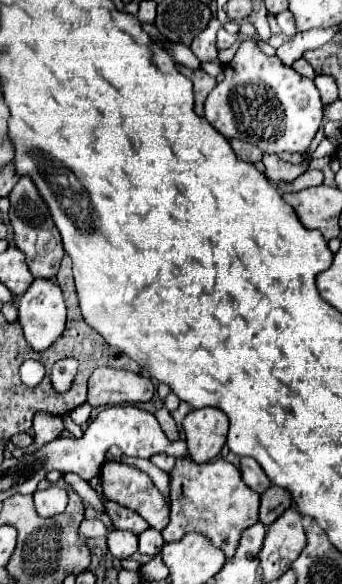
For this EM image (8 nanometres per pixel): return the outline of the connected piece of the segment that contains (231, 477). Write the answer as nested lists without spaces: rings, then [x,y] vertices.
[[[189,457],[177,459],[171,475],[171,521],[161,531],[167,543],[179,541],[185,533],[201,533],[229,559],[239,543],[239,533],[259,521],[259,493],[245,485],[241,471],[223,459],[195,463]]]

